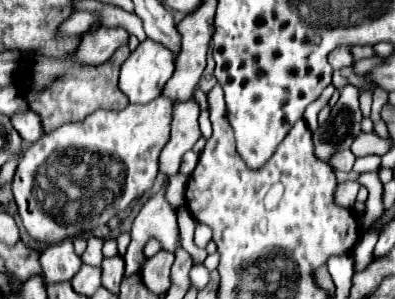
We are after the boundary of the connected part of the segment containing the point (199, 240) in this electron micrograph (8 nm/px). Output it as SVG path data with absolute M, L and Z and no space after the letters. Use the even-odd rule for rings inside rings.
M197 222L197 228L195 228L195 244L199 248L205 248L209 242L211 242L211 230L207 226L203 226L201 222Z

